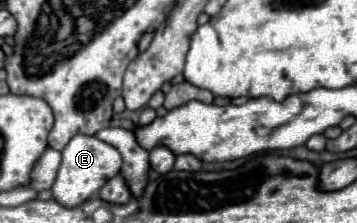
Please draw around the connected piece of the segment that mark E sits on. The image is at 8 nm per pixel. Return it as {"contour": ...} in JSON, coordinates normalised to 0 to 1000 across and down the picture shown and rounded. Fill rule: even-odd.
{"contour":[[[230,596],[207,605],[190,632],[190,650],[174,668],[174,731],[162,758],[162,794],[146,830],[151,892],[179,928],[218,928],[241,892],[263,883],[303,803],[331,785],[336,749],[342,749],[342,704],[325,659],[280,632],[275,614],[252,614]]]}

